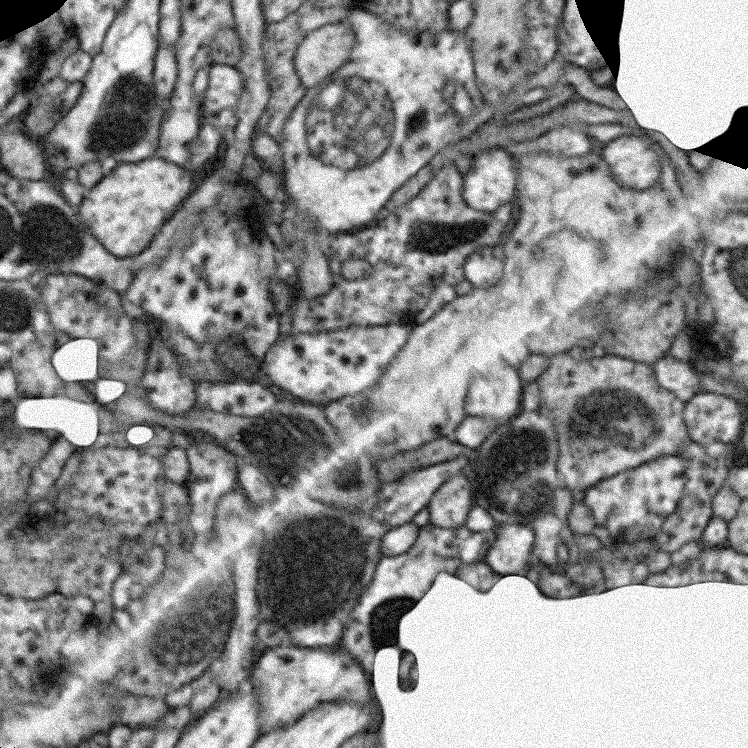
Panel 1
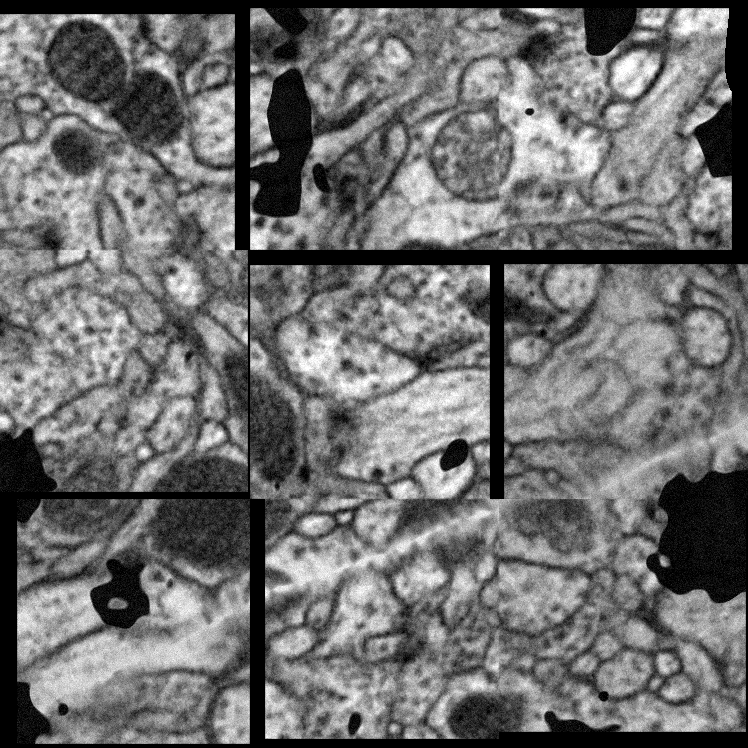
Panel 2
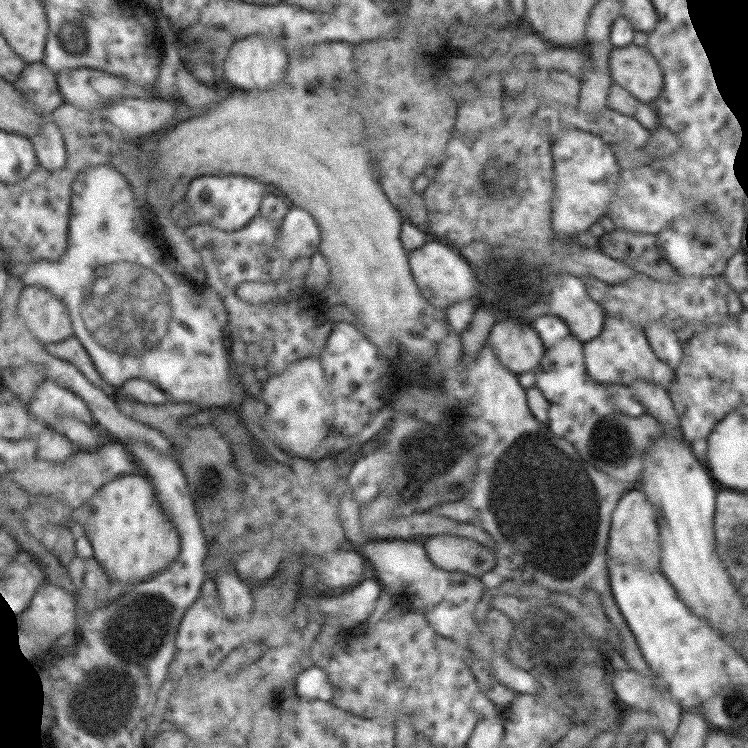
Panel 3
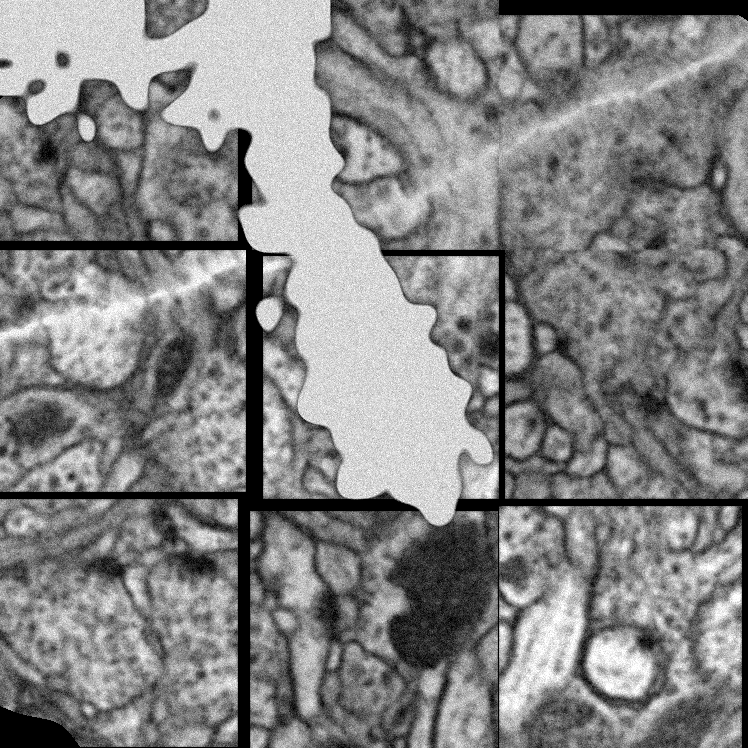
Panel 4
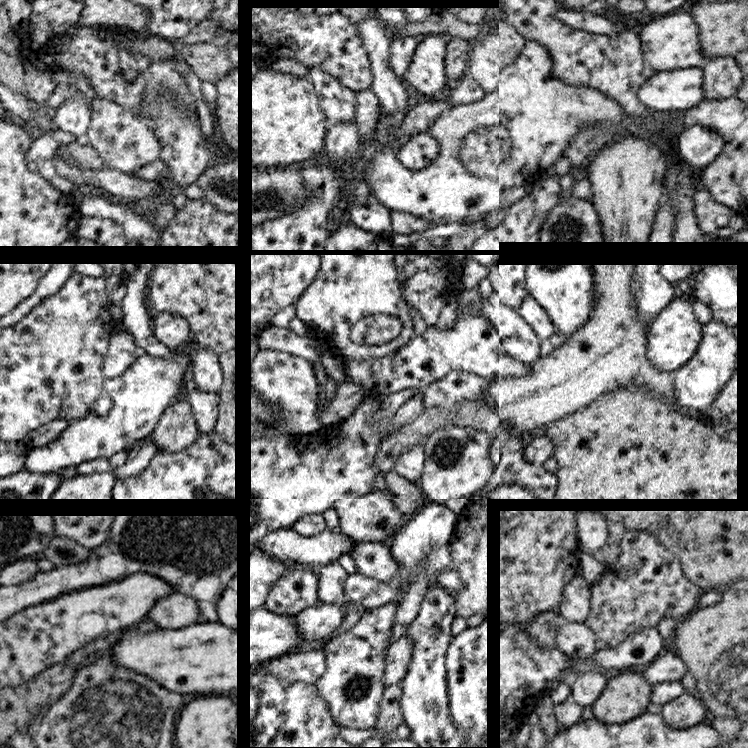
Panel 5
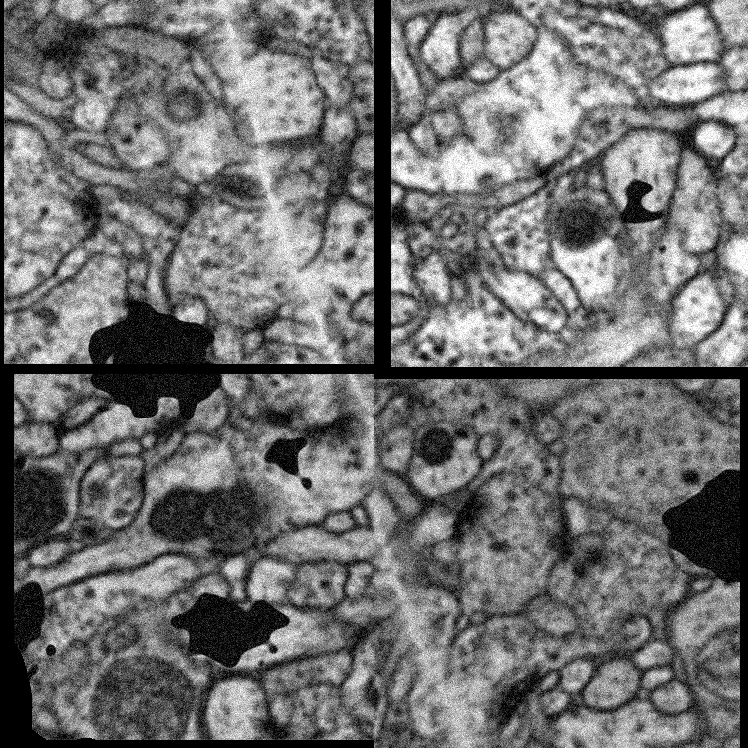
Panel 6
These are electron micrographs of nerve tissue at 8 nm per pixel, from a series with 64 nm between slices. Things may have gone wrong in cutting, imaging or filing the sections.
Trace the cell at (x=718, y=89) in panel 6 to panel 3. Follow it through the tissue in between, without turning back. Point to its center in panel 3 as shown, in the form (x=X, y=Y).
(x=50, y=148)

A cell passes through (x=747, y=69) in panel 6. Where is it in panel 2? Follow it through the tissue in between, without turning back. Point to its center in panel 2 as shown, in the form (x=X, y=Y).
(x=702, y=113)

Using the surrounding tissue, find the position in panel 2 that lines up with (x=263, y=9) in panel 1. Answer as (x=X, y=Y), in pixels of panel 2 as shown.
(x=463, y=13)

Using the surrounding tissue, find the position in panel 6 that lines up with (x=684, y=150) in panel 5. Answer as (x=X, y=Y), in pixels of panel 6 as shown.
(x=699, y=144)

